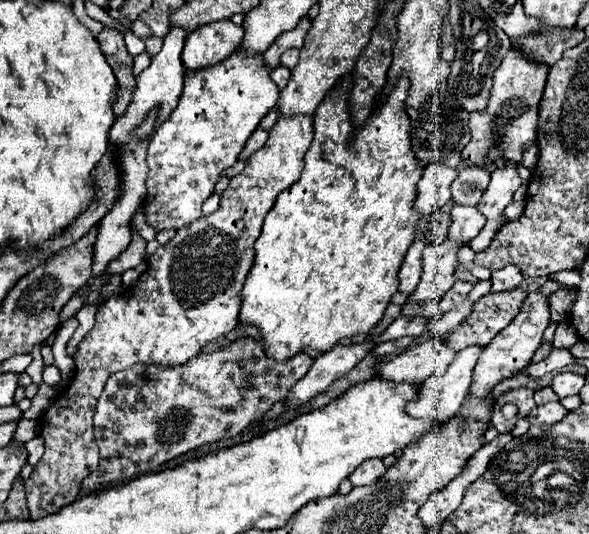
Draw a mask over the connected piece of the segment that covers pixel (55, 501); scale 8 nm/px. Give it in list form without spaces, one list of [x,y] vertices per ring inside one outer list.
[[[281,116],[275,128],[271,130],[267,144],[247,160],[247,166],[243,168],[241,174],[229,180],[229,188],[221,194],[219,208],[213,214],[193,220],[191,224],[179,228],[171,242],[159,246],[157,252],[147,258],[149,270],[141,274],[135,286],[123,290],[119,296],[113,296],[105,300],[103,306],[99,306],[95,316],[97,318],[95,326],[83,336],[83,340],[79,342],[73,354],[75,376],[71,384],[67,386],[67,390],[59,394],[59,398],[41,418],[41,436],[45,438],[45,454],[25,482],[27,506],[31,518],[43,518],[75,502],[83,490],[83,480],[97,468],[99,448],[93,436],[93,414],[95,414],[97,396],[103,392],[103,386],[113,372],[125,370],[139,362],[151,362],[163,366],[185,364],[187,360],[197,356],[205,344],[213,340],[221,340],[229,330],[235,328],[241,310],[243,282],[255,258],[253,244],[259,238],[263,220],[267,212],[273,208],[277,196],[299,180],[303,170],[303,156],[311,140],[313,140],[311,116],[295,116],[295,120],[283,120]]]

